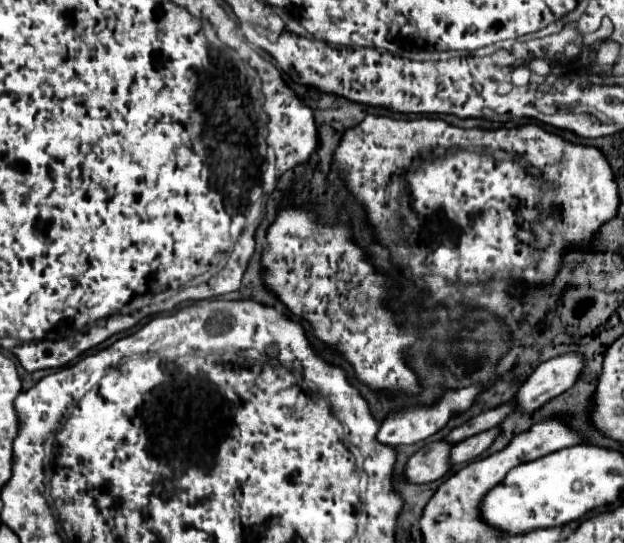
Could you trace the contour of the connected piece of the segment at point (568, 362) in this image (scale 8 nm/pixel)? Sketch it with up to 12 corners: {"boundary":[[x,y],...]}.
{"boundary":[[580,351],[540,363],[516,393],[536,411],[570,389],[584,367]]}

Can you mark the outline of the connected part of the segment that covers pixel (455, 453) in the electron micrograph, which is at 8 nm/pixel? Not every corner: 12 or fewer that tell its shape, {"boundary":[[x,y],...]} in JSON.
{"boundary":[[500,429],[482,431],[452,447],[452,465],[480,457]]}

